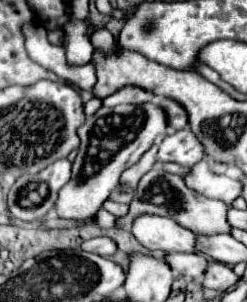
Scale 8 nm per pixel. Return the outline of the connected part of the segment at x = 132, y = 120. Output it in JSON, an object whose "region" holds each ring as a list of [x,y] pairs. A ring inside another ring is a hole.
{"region":[[[155,103],[143,105],[117,105],[113,109],[101,107],[79,127],[81,147],[73,161],[71,181],[59,191],[55,211],[65,219],[95,217],[99,207],[109,199],[125,169],[135,165],[149,147],[167,133],[167,113]]]}

